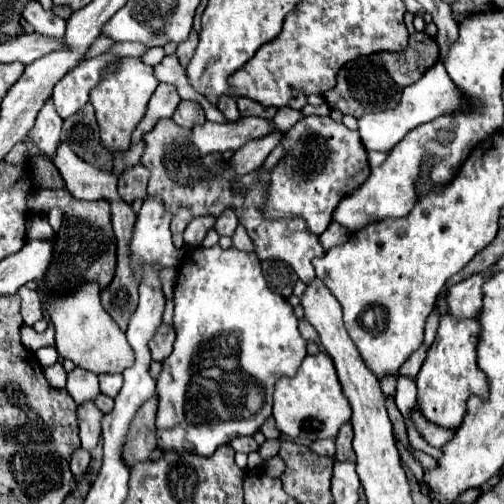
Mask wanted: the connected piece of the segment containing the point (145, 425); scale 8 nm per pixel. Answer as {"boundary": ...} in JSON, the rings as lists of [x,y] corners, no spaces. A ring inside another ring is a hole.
{"boundary":[[[157,396],[149,398],[135,414],[129,424],[129,432],[123,444],[123,460],[125,464],[135,466],[155,456],[157,436],[155,436],[155,412],[157,412]]]}

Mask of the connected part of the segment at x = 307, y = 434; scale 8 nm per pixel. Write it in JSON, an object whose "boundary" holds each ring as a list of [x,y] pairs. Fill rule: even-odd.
{"boundary":[[[327,352],[305,356],[297,376],[279,378],[273,394],[273,416],[279,432],[287,434],[289,438],[307,438],[309,442],[337,438],[339,428],[351,418],[351,406],[341,390],[333,360]]]}

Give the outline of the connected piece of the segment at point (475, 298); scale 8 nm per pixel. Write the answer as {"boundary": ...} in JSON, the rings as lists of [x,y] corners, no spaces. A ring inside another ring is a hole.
{"boundary":[[[487,274],[469,276],[467,280],[455,284],[447,292],[447,314],[453,320],[465,320],[465,318],[477,318],[481,312],[481,288],[487,280]]]}

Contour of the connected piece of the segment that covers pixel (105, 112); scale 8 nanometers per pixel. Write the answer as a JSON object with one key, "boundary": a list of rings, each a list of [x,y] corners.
{"boundary":[[[121,58],[117,64],[119,64],[119,70],[107,74],[107,78],[101,80],[91,90],[91,104],[97,114],[99,138],[103,148],[111,152],[125,152],[131,146],[131,134],[137,128],[139,120],[143,118],[147,110],[147,102],[153,96],[159,82],[153,76],[153,68],[145,66],[137,58]]]}

